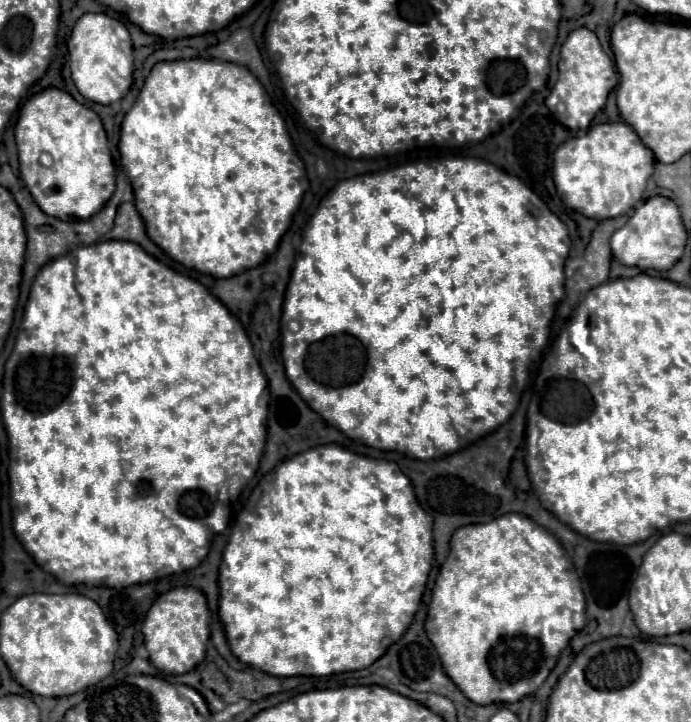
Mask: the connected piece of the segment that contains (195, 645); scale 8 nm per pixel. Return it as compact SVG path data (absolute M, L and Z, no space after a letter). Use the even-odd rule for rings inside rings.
M174 588L156 598L150 606L144 626L144 644L150 654L150 662L164 674L184 674L196 668L206 654L206 642L210 636L210 612L204 594L198 588Z

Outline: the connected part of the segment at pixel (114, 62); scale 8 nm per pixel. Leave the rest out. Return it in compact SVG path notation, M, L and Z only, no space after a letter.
M84 14L68 40L72 80L78 92L92 102L112 104L132 86L132 40L126 26L106 14Z

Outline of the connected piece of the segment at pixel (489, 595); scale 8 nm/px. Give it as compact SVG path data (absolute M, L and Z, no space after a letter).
M504 514L500 518L494 518L488 524L470 524L470 526L462 526L458 528L458 532L452 536L450 542L450 552L446 562L442 564L438 578L436 578L436 586L432 592L432 602L428 606L428 618L426 618L426 636L430 638L430 642L434 644L440 662L446 670L446 674L452 678L452 682L476 704L494 704L494 702L518 702L520 698L534 694L536 688L548 678L550 670L554 668L560 652L568 646L570 638L584 628L586 618L584 618L584 594L580 588L580 580L576 576L576 568L572 564L572 560L568 558L568 554L564 552L562 544L558 542L558 538L554 538L546 528L538 526L532 518L524 516L524 514Z

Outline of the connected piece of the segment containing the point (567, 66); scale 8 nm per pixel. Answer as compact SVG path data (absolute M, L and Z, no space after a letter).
M588 28L572 30L560 50L560 76L550 90L550 96L546 98L546 106L554 114L554 118L564 124L566 128L578 132L586 130L596 116L596 112L602 110L606 104L608 92L618 84L618 72L614 68L614 62L610 56L602 50L596 34Z

